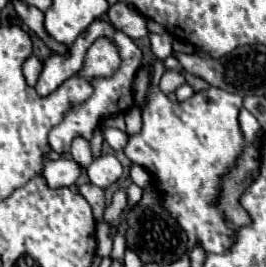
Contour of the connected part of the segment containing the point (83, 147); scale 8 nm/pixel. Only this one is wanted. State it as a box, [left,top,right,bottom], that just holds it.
[71,137,93,167]

